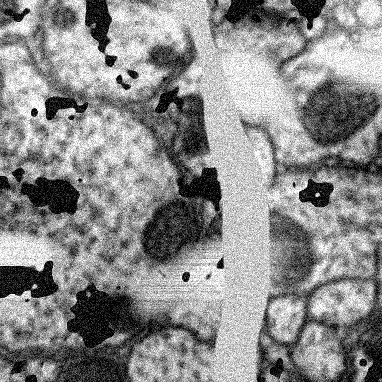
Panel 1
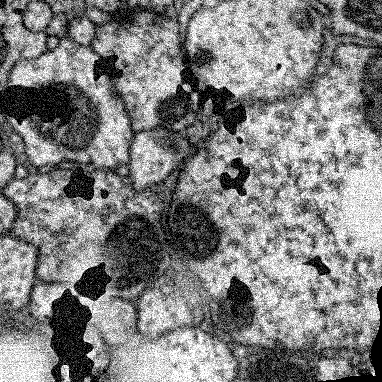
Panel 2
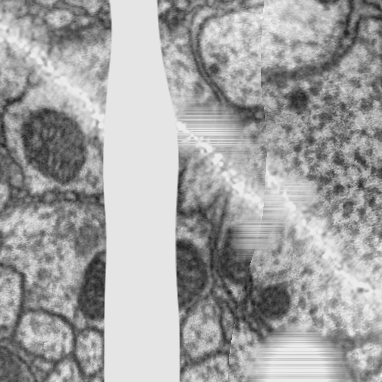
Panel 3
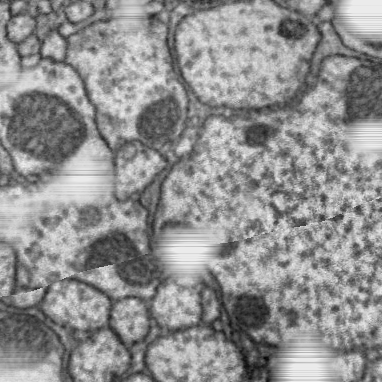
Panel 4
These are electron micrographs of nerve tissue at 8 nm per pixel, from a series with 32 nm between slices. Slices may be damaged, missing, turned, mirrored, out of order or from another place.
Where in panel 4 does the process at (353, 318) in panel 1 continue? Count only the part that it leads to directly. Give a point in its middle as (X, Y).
(72, 303)

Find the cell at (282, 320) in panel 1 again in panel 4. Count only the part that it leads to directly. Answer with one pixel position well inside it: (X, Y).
(130, 317)

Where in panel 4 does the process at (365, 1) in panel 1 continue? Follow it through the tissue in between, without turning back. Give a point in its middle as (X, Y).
(22, 26)

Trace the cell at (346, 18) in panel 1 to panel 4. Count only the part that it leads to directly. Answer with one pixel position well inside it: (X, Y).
(30, 47)

